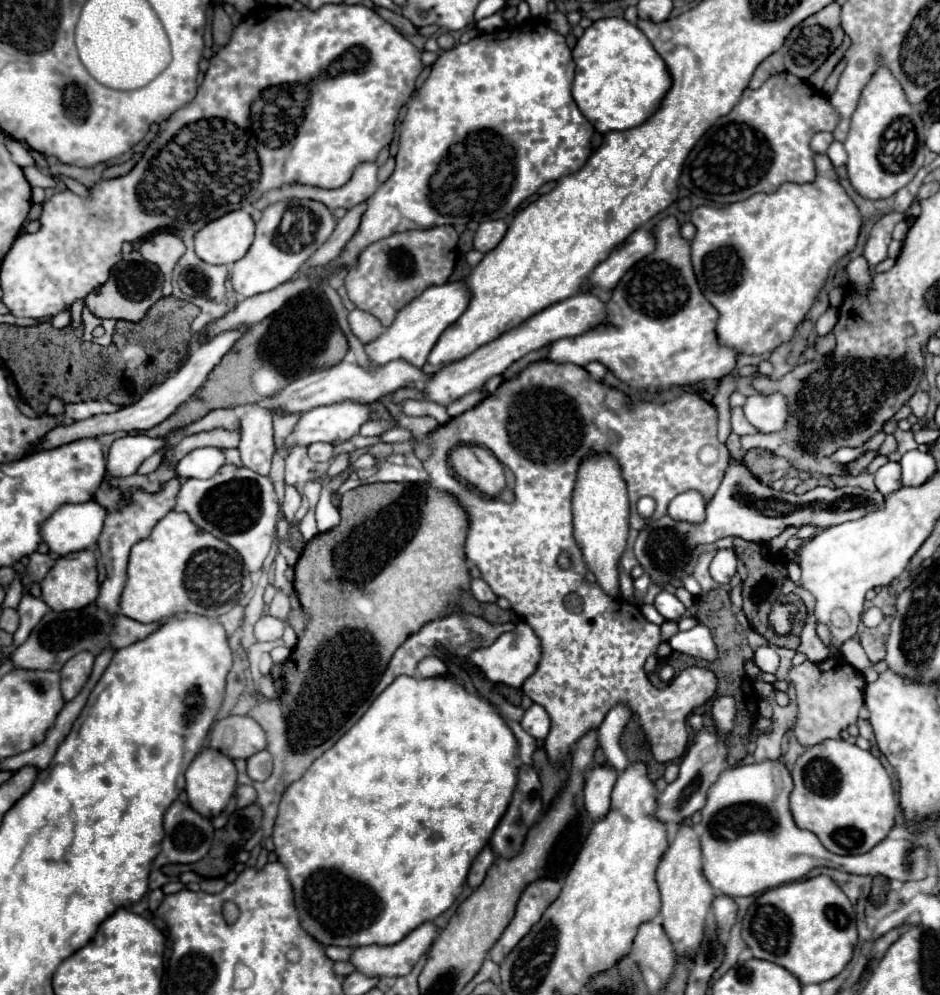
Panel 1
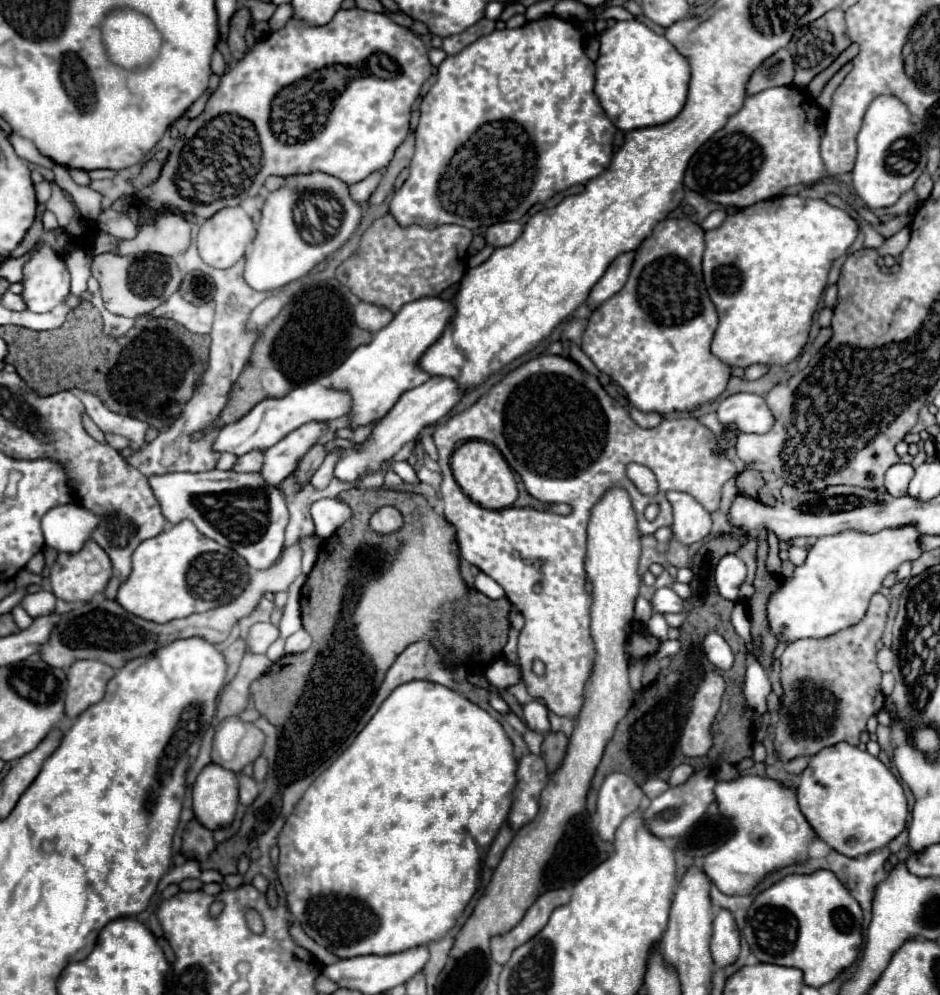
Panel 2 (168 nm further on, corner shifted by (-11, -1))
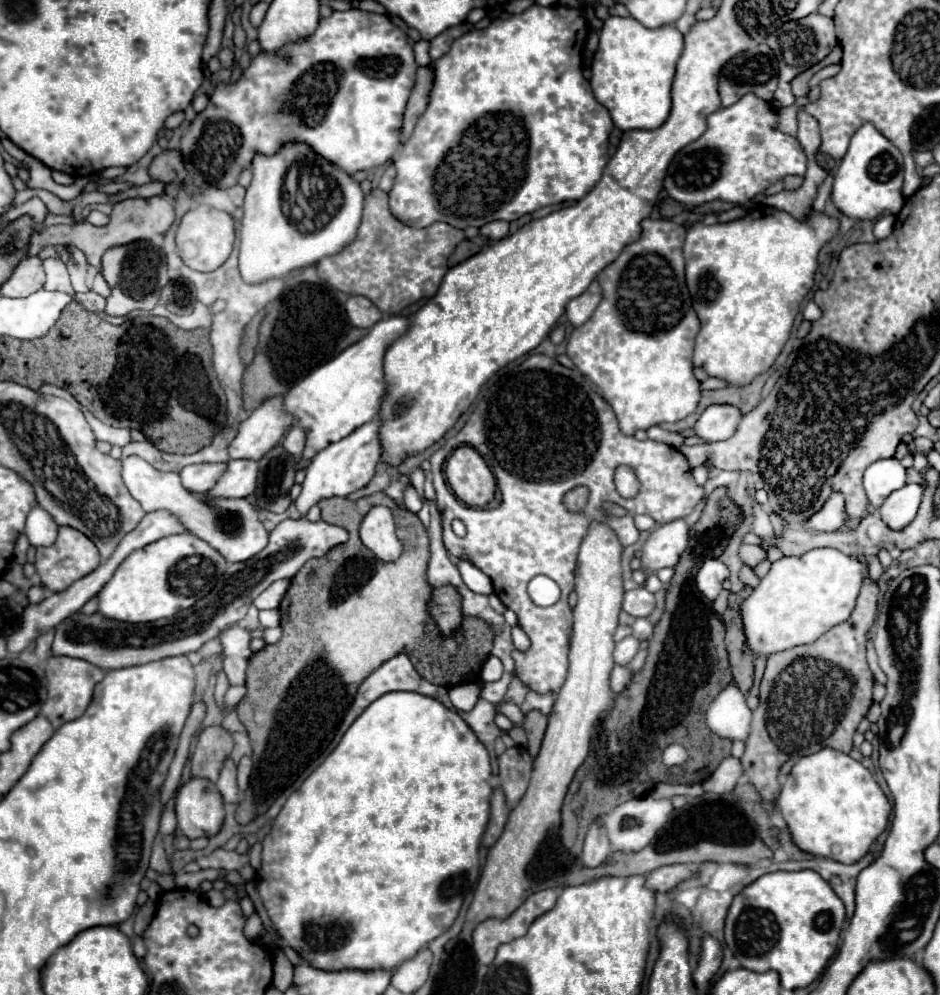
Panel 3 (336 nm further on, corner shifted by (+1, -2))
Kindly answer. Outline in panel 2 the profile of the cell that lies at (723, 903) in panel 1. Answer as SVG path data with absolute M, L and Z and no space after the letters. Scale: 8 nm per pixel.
M720 909L714 919L714 931L710 941L710 953L718 967L728 967L736 963L740 953L740 935L730 911Z

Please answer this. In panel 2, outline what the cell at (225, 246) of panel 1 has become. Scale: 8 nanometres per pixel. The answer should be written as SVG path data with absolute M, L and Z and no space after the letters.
M224 207L202 223L202 227L198 231L198 237L196 237L198 253L200 253L200 257L206 265L210 265L214 269L228 269L238 259L244 257L246 247L254 239L254 233L256 233L256 227L254 227L250 215L246 215L242 211L242 207Z

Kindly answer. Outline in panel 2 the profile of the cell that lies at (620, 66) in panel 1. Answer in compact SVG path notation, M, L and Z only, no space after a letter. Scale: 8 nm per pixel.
M632 19L618 21L614 27L606 29L600 43L594 91L606 115L618 129L632 131L662 125L682 111L688 93L690 65L664 35L654 33L638 19Z

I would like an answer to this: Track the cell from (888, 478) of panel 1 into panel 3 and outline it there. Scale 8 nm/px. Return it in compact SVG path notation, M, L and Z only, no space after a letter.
M878 460L864 472L864 488L872 508L882 506L882 502L898 488L906 484L906 468L896 460Z

